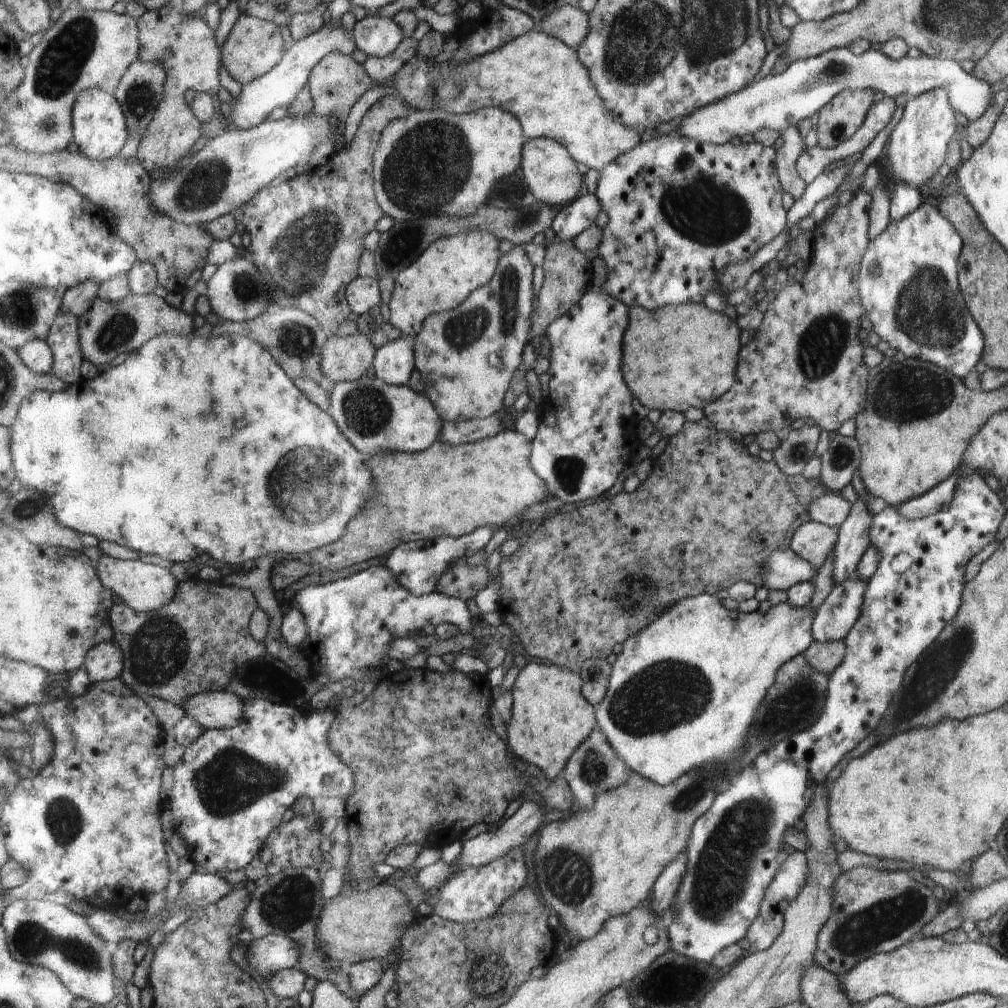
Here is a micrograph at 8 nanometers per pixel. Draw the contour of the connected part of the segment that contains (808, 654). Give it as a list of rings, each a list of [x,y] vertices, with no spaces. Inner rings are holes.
[[[814,640],[812,645],[808,646],[808,649],[803,653],[808,664],[824,675],[830,675],[840,665],[844,654],[844,640],[824,643]]]

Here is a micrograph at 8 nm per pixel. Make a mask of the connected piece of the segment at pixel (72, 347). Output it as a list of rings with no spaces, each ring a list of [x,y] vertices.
[[[61,313],[52,328],[49,342],[56,352],[56,374],[68,384],[82,380],[84,352],[80,336],[80,317]]]

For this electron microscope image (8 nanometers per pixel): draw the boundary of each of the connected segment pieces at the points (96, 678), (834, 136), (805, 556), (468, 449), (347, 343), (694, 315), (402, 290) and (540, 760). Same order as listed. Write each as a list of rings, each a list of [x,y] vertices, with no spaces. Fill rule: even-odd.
[[[104,642],[88,654],[87,670],[92,683],[123,679],[125,653],[118,643]]]
[[[869,89],[844,90],[832,98],[818,114],[818,146],[832,149],[853,137],[871,111],[874,92]]]
[[[815,521],[801,525],[791,539],[791,550],[802,560],[810,562],[817,573],[835,550],[839,528]]]
[[[506,429],[476,443],[450,446],[436,442],[432,450],[423,452],[384,450],[380,454],[369,455],[368,462],[372,462],[372,470],[376,470],[376,478],[380,478],[380,496],[374,494],[364,512],[348,522],[343,537],[328,547],[312,550],[308,554],[310,560],[328,570],[342,570],[364,560],[388,556],[398,542],[402,545],[402,542],[408,541],[434,541],[442,536],[458,538],[471,534],[480,526],[492,526],[495,530],[508,526],[511,518],[522,516],[528,508],[544,502],[548,497],[546,484],[532,470],[530,454],[531,442],[520,432]]]
[[[331,335],[323,346],[323,374],[334,383],[358,380],[374,365],[376,352],[368,335]]]
[[[703,302],[668,305],[656,310],[645,310],[640,306],[634,306],[630,307],[629,310],[631,314],[623,347],[624,382],[626,383],[626,378],[628,378],[628,386],[632,386],[632,394],[636,394],[636,399],[648,410],[656,409],[661,412],[675,411],[678,413],[684,413],[688,408],[703,410],[710,402],[716,401],[716,398],[727,393],[735,385],[736,362],[738,362],[736,352],[740,348],[736,320],[729,318],[723,312],[712,312]],[[642,332],[646,332],[646,334],[650,332],[648,340],[654,344],[656,354],[642,354],[640,352]],[[710,334],[712,334],[714,342],[718,342],[716,346],[722,346],[720,348],[722,354],[716,354],[718,358],[714,358],[714,360],[710,360]]]
[[[468,231],[440,238],[430,244],[416,262],[396,276],[394,292],[388,303],[389,323],[402,335],[414,340],[429,316],[456,308],[468,294],[488,285],[490,278],[495,276],[496,266],[499,266],[498,258],[498,238],[490,232]]]
[[[530,661],[511,688],[514,706],[506,726],[508,745],[518,758],[542,770],[547,780],[562,775],[576,748],[597,729],[594,708],[584,698],[582,685],[582,676],[568,668]]]

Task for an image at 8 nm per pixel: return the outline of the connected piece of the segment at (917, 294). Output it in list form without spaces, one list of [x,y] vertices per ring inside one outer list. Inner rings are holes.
[[[921,204],[905,218],[891,220],[891,225],[877,238],[870,241],[867,253],[859,271],[859,295],[872,330],[882,341],[888,342],[905,359],[920,359],[950,370],[952,374],[964,378],[980,360],[984,350],[984,336],[976,322],[972,320],[966,302],[958,288],[956,264],[962,252],[962,240],[955,227],[936,207]],[[872,266],[878,268],[878,276],[873,276]]]

